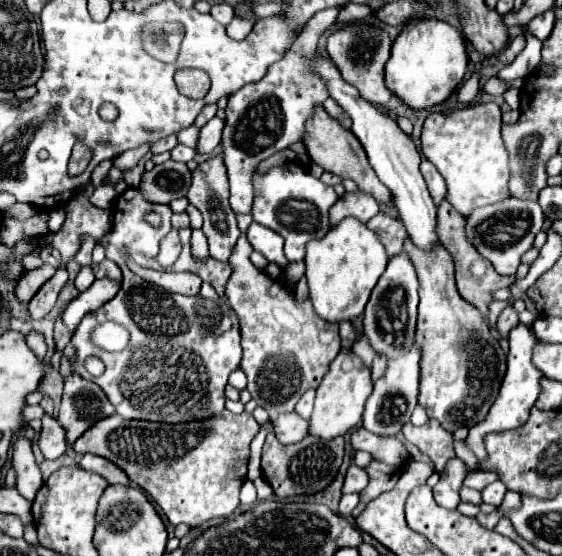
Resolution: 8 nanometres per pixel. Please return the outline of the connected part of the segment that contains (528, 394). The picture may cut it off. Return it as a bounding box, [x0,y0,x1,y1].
[468,324,542,460]

